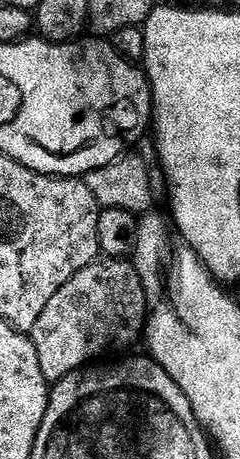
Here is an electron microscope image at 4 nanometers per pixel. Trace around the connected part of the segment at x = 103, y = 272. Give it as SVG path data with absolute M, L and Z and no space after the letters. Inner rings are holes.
M99 258L80 270L44 306L32 339L40 354L40 368L51 382L63 380L113 348L126 348L143 335L148 319L146 291L140 274L126 258Z

